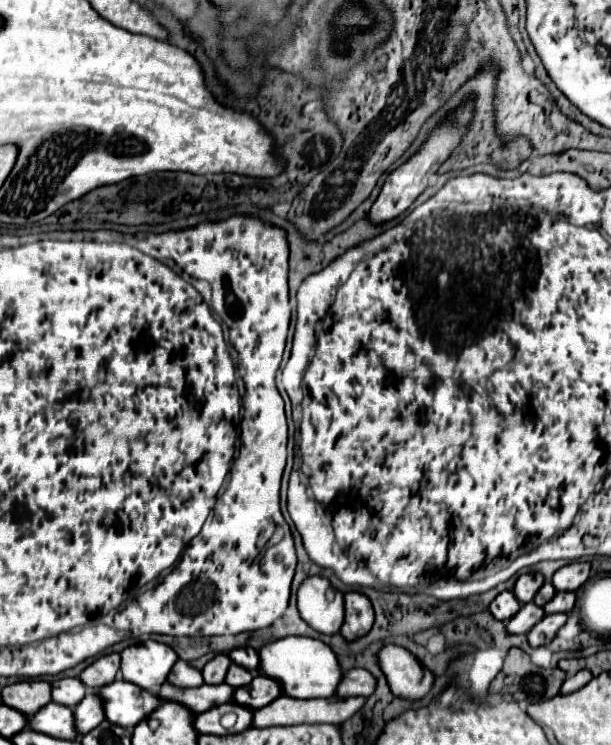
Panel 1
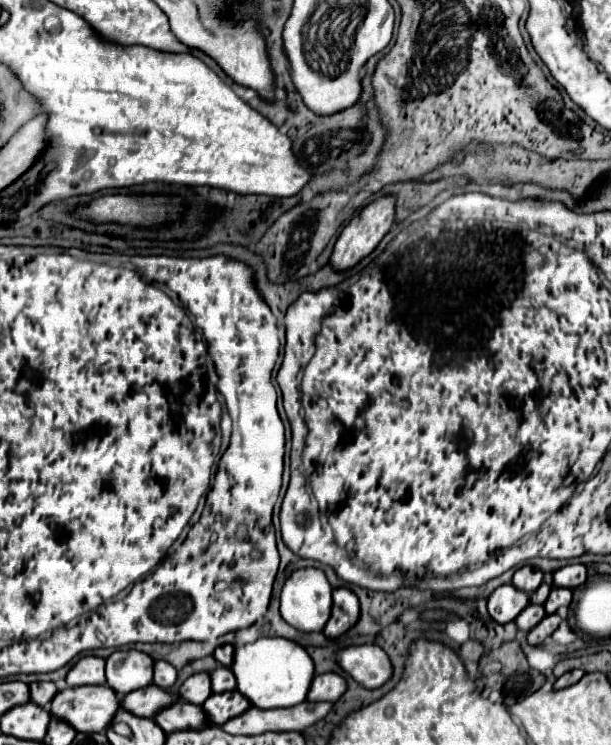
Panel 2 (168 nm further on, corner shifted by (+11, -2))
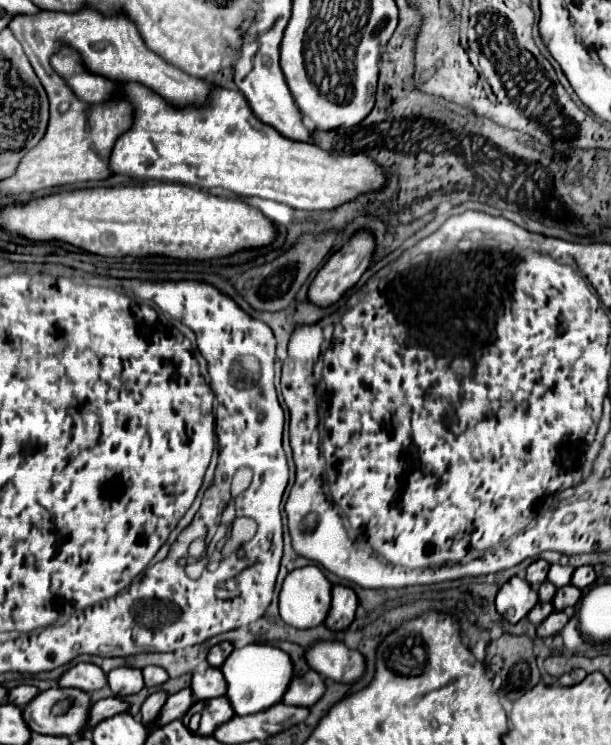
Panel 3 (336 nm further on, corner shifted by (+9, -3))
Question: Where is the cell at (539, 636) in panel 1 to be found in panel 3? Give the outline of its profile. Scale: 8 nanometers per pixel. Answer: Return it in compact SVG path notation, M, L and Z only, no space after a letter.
M553 612L547 620L543 620L543 624L537 626L537 636L539 638L549 638L561 632L561 628L567 624L569 616L565 612Z

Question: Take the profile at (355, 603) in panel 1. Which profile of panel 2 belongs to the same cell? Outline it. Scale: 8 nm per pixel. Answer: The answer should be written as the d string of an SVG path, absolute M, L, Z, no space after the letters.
M339 587L333 591L333 611L331 619L327 621L323 635L335 639L349 631L359 619L359 599L347 587Z

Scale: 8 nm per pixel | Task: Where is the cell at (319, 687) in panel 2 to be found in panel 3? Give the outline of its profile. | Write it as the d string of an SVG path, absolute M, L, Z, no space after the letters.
M307 672L305 676L295 676L291 682L291 688L287 690L287 696L283 696L283 704L293 706L313 706L323 694L327 686L323 678L317 672Z

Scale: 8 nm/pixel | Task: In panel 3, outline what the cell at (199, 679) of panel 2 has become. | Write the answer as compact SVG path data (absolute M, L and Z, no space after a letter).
M183 688L171 694L167 698L167 704L163 706L163 722L169 724L171 720L181 720L187 714L187 710L193 706L193 702L195 702L195 696L191 688Z

